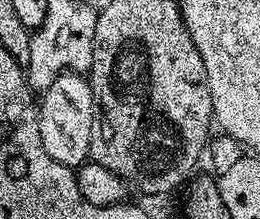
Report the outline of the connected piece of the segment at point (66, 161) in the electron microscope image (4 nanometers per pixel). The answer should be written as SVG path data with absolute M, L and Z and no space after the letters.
M71 71L64 72L49 82L44 97L39 97L38 111L42 146L46 154L50 154L54 162L62 162L62 166L76 170L89 159L92 125L98 119L98 109L96 100L92 97L89 77L79 71Z

